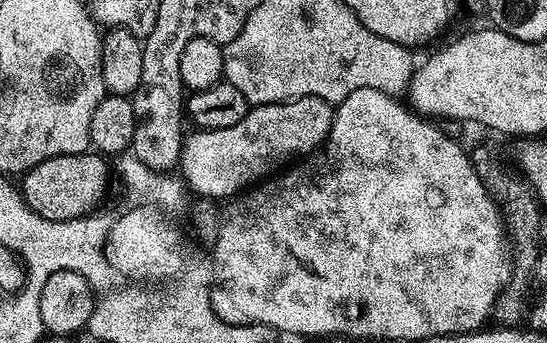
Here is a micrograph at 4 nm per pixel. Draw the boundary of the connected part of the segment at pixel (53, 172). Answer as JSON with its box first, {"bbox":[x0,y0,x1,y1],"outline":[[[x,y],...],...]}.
{"bbox":[20,151,106,220],"outline":[[[93,151],[53,156],[21,177],[20,191],[31,213],[49,220],[70,220],[97,213],[98,203],[106,196],[106,164],[101,155]]]}

